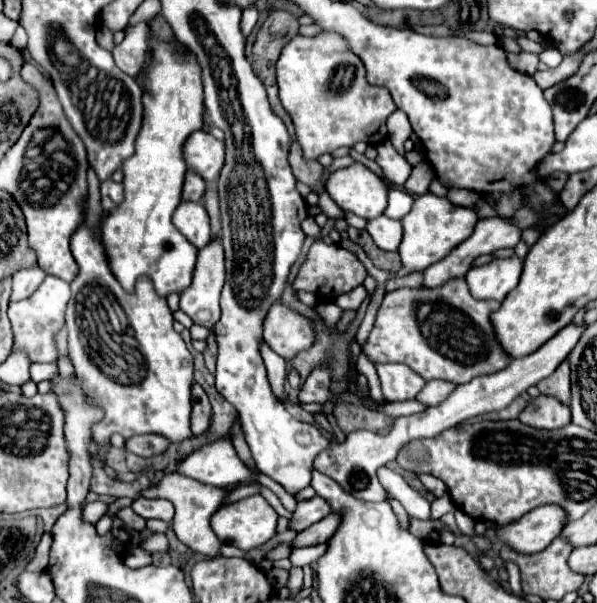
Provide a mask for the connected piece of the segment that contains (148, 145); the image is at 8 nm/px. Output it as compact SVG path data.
M149 30L151 66L143 74L143 124L135 140L135 154L123 160L125 198L115 212L101 222L101 242L109 268L123 290L133 292L139 276L149 276L159 296L181 294L191 284L197 248L173 226L171 216L181 202L187 164L183 144L195 130L203 128L203 80L195 54L179 42L157 40Z

